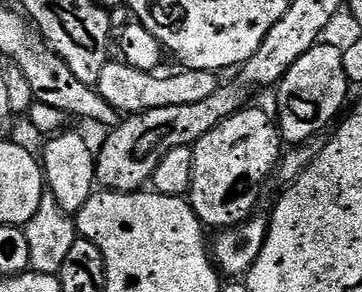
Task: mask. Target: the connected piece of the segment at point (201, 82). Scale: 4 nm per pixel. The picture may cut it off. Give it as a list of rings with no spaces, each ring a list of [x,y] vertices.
[[[113,59],[104,65],[97,90],[118,112],[132,115],[146,113],[147,110],[158,110],[159,107],[194,105],[210,98],[221,86],[217,73],[198,69],[180,72],[169,77],[159,77],[160,75],[154,72],[139,70],[122,60]]]

